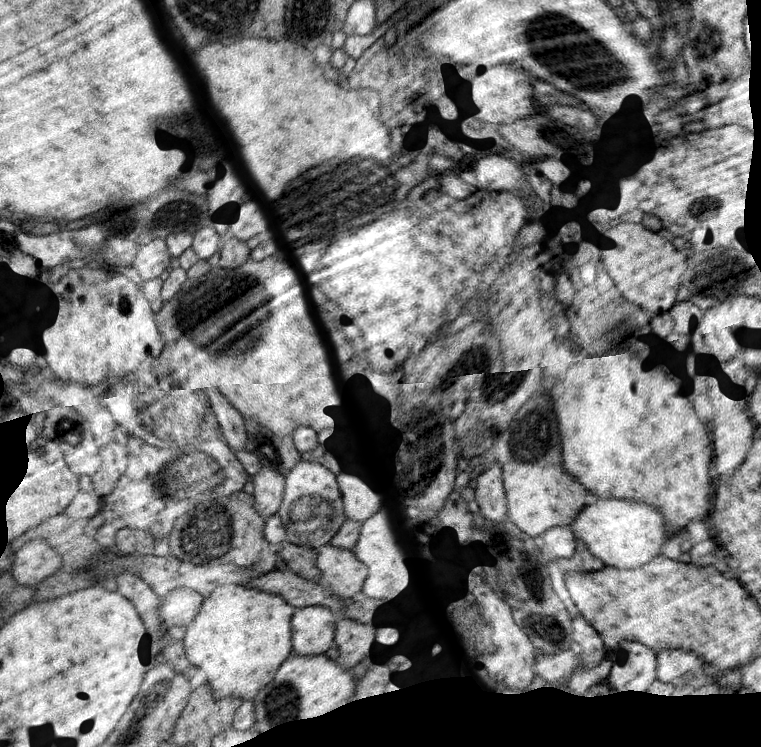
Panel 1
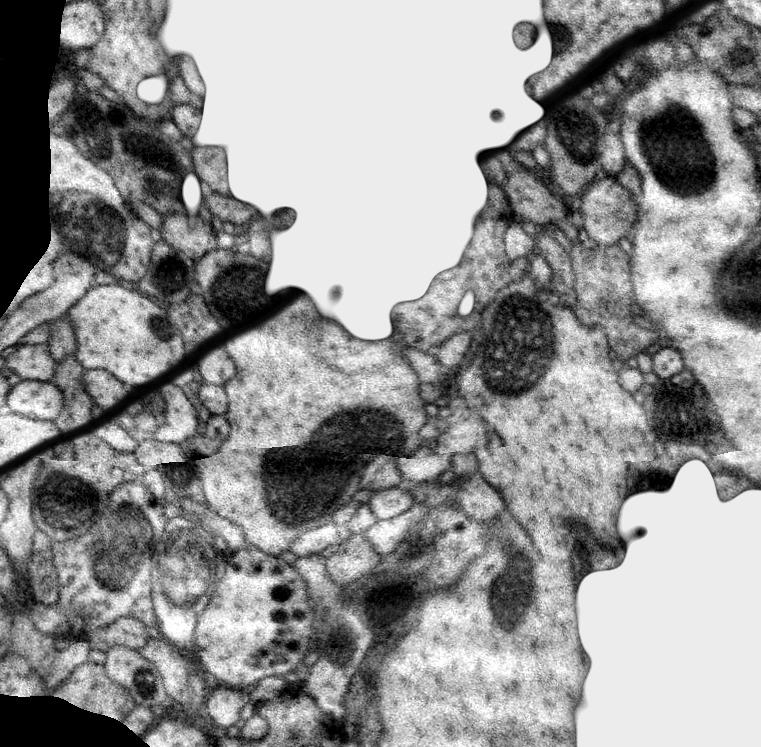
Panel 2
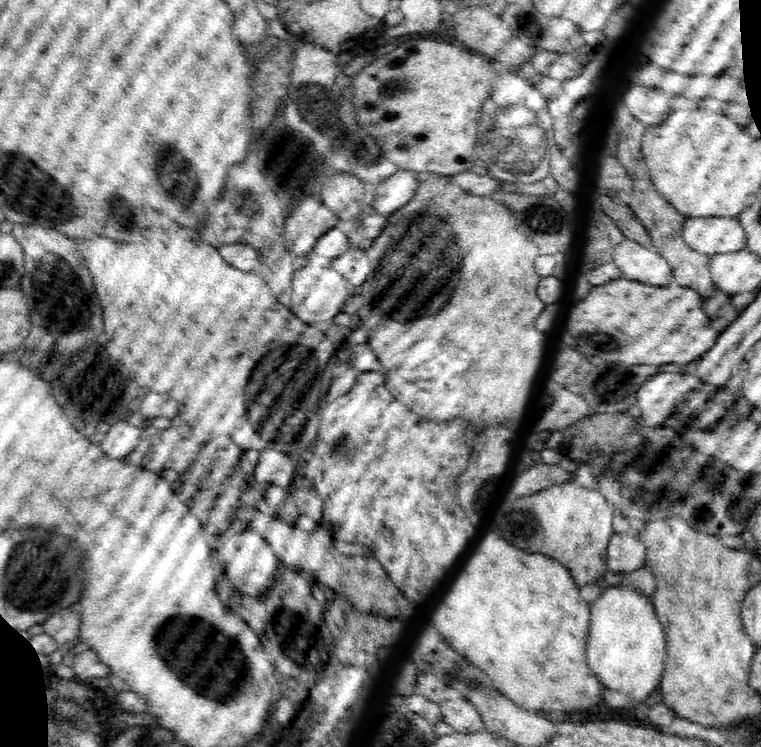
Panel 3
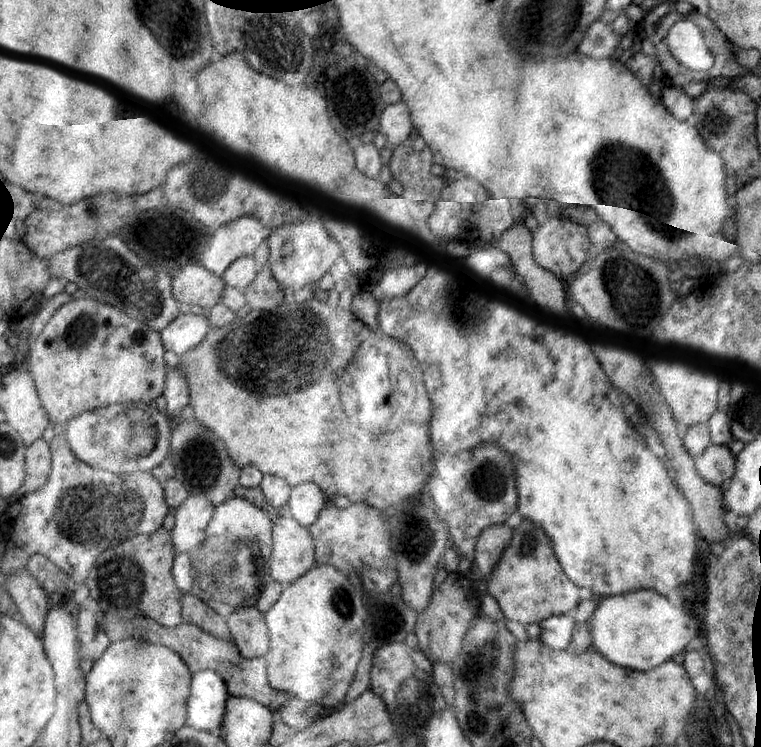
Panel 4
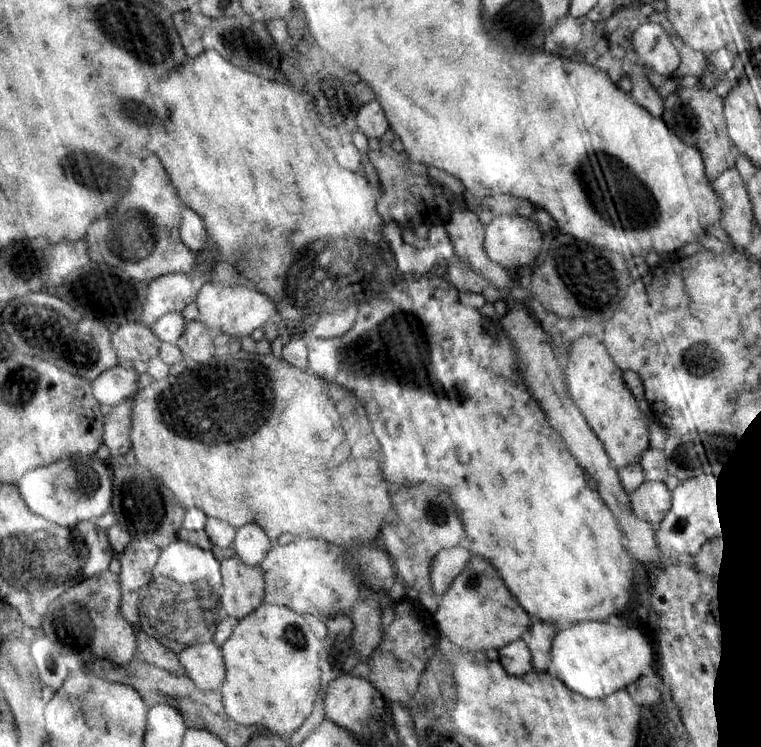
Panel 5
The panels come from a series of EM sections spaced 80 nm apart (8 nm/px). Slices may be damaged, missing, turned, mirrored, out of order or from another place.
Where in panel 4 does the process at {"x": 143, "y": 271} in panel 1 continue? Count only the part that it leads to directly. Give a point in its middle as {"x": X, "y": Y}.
{"x": 193, "y": 285}

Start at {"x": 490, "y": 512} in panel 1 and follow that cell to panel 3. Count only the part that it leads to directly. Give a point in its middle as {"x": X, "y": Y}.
{"x": 540, "y": 478}

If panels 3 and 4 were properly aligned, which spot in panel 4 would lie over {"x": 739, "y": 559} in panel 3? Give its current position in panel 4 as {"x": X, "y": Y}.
{"x": 546, "y": 745}

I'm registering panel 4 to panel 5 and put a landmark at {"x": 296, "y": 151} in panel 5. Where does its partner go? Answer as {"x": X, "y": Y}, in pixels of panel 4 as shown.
{"x": 316, "y": 158}

